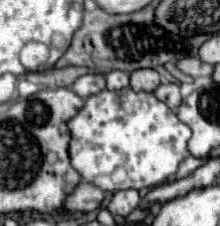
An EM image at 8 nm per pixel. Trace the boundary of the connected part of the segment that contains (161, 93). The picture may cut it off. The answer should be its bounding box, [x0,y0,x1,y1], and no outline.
[154,84,182,110]

